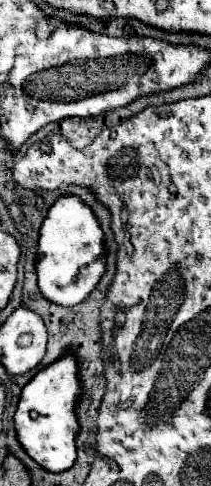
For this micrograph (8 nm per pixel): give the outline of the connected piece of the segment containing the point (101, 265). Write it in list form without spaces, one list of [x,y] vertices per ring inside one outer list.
[[[76,195],[60,197],[48,211],[38,239],[38,287],[48,301],[64,307],[82,303],[106,273],[104,231],[92,207]]]

